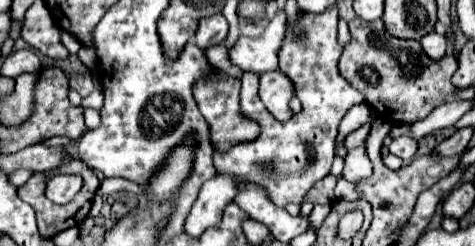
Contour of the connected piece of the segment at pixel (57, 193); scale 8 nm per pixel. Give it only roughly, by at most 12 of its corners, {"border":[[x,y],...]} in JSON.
{"border":[[78,174],[46,182],[46,198],[68,204],[78,194]]}

